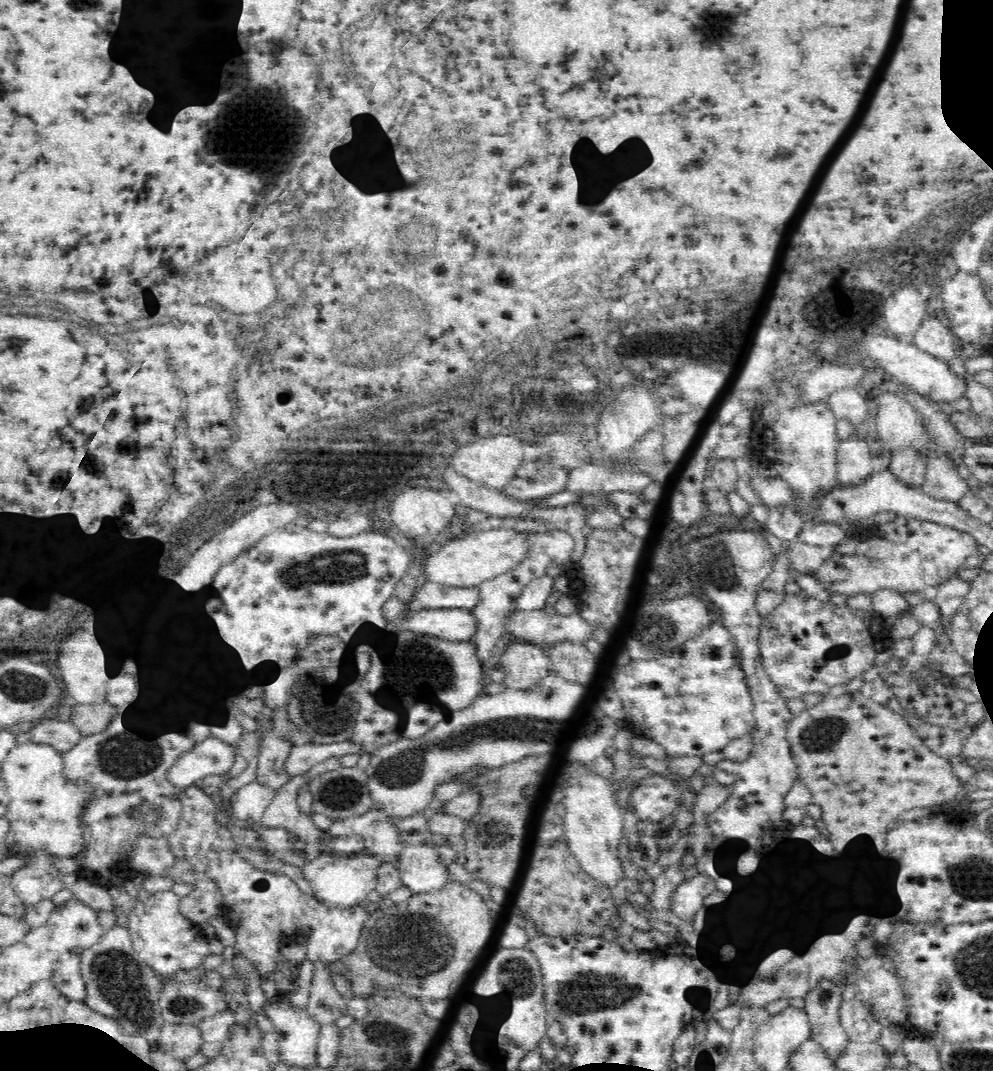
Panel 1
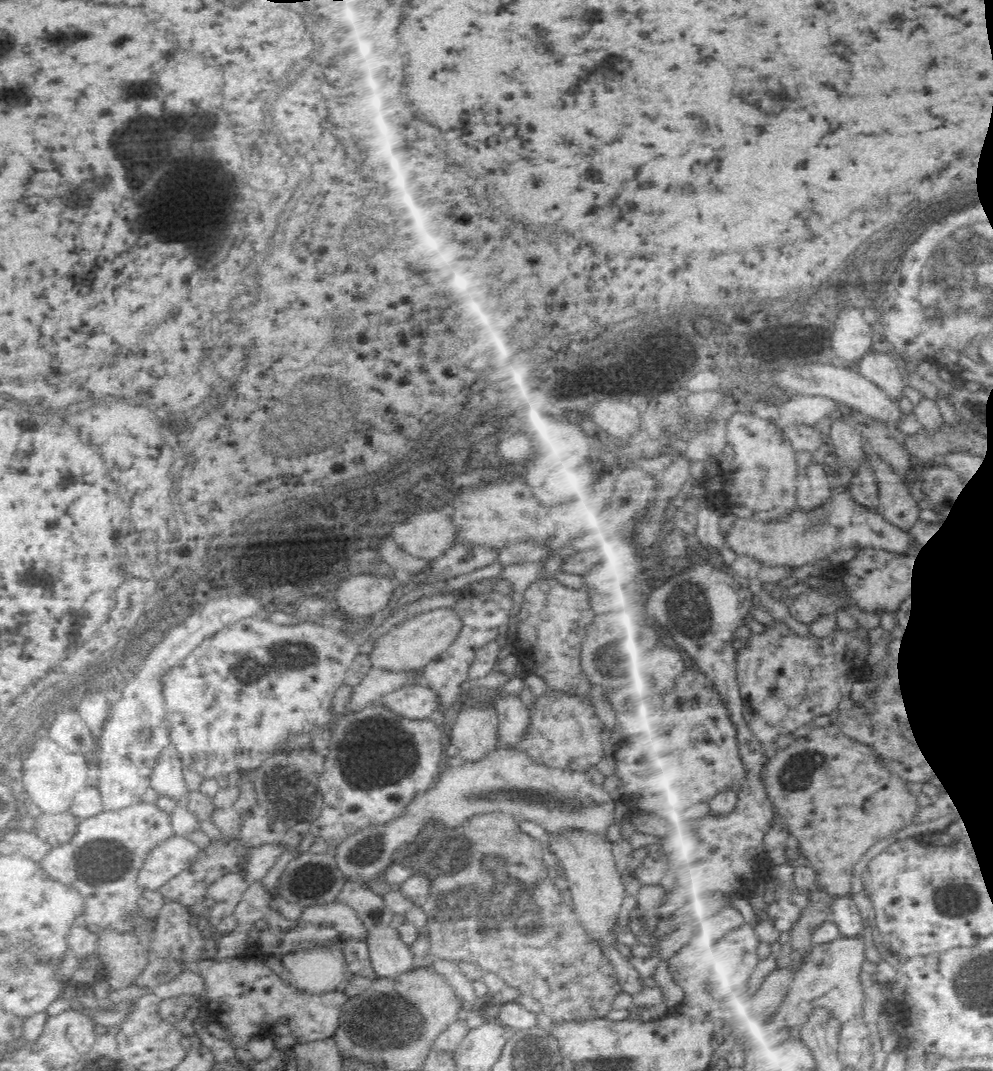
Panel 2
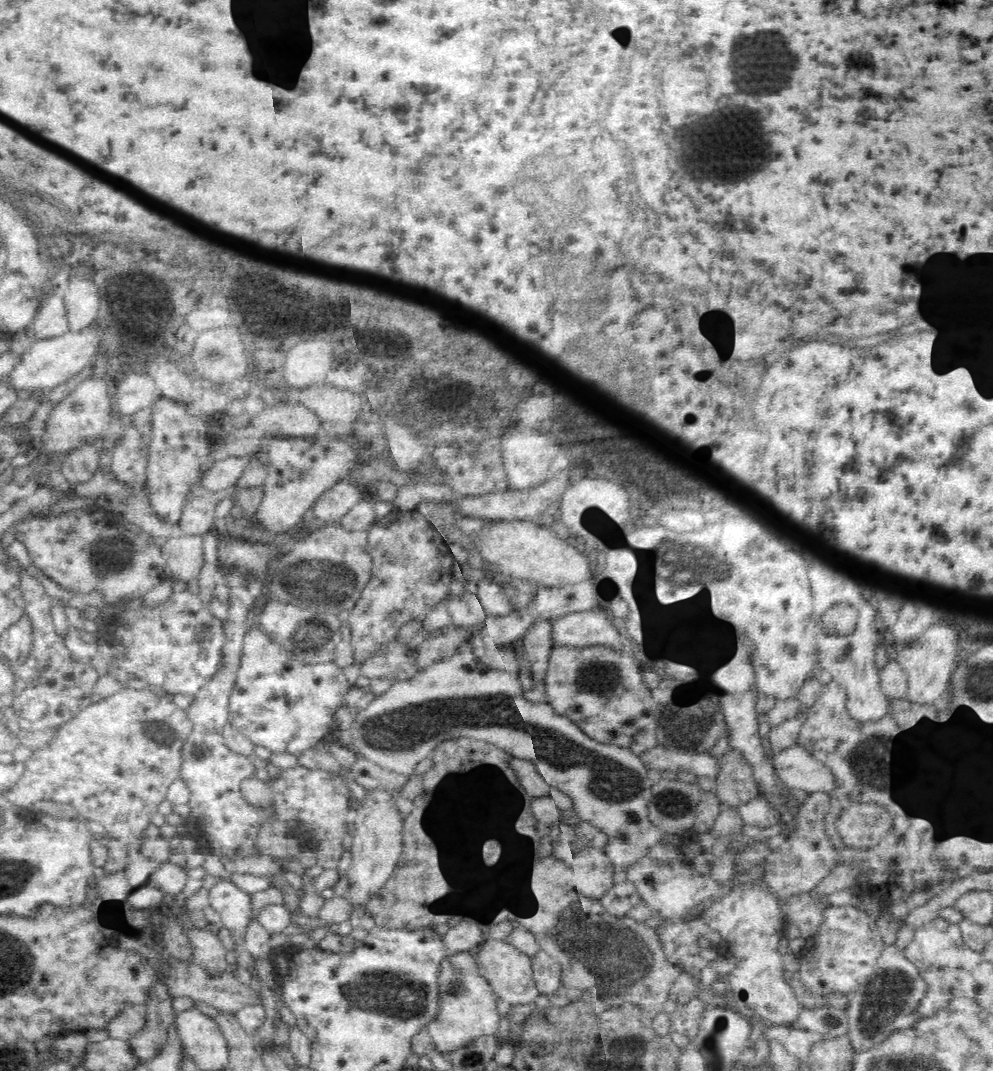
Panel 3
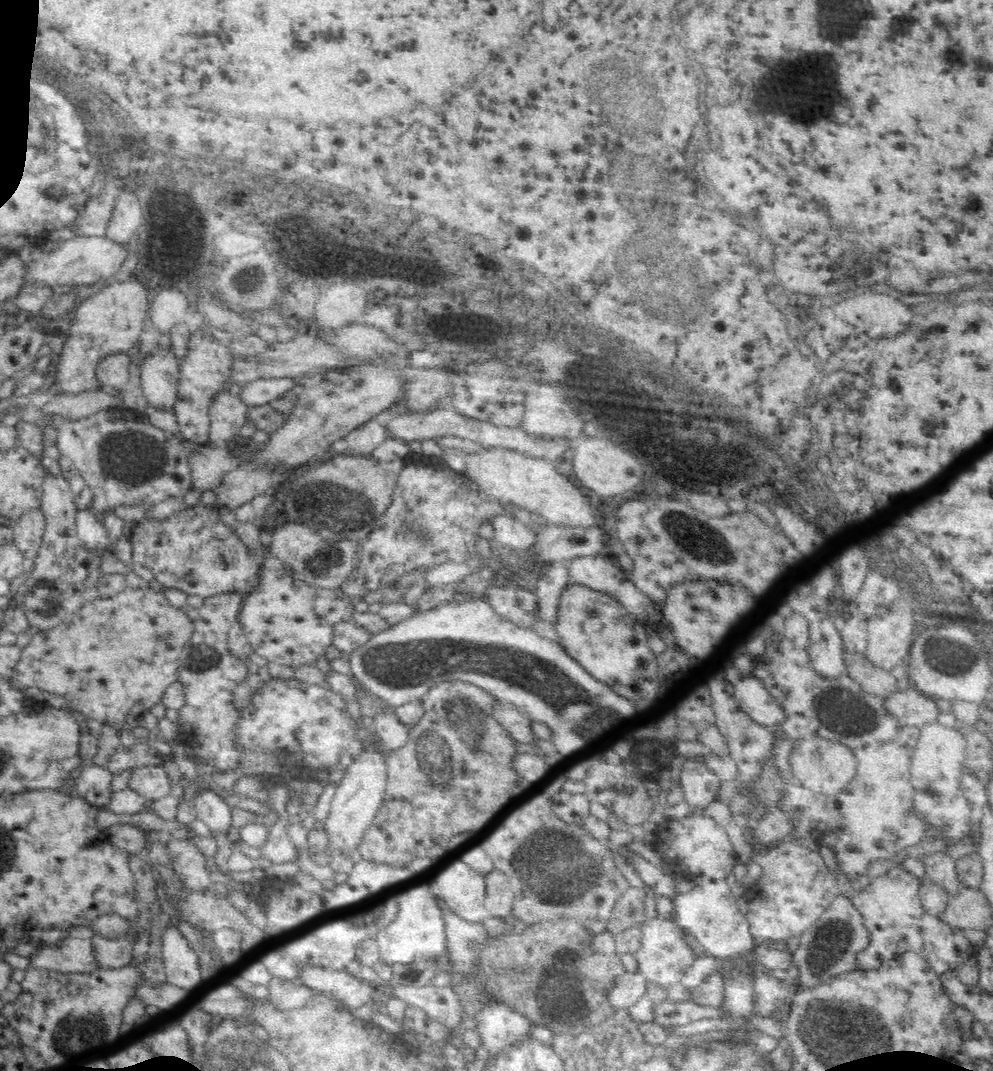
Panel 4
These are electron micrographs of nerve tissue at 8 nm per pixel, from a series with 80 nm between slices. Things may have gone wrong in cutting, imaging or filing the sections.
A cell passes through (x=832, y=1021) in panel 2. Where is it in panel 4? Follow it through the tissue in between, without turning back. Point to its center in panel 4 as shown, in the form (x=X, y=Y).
(x=114, y=953)

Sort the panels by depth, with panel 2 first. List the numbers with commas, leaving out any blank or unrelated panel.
2, 1, 3, 4

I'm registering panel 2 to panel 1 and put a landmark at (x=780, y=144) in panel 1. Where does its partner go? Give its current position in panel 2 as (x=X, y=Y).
(x=677, y=172)

